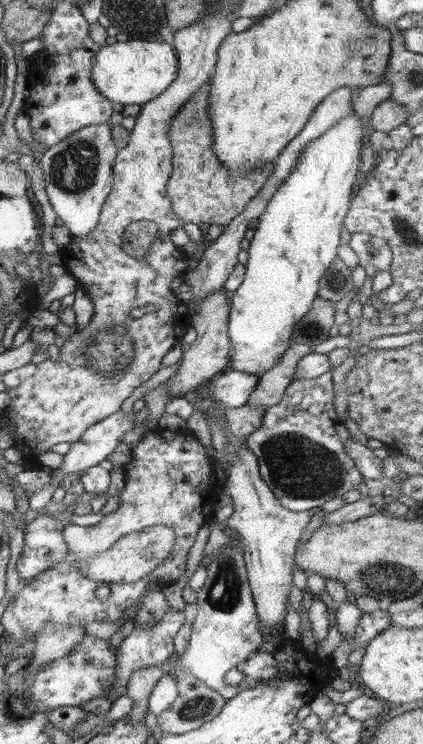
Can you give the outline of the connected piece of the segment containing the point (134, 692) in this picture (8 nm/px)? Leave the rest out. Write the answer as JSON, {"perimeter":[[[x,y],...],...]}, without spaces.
{"perimeter":[[[156,665],[148,668],[140,668],[140,671],[132,673],[128,679],[126,695],[133,698],[134,708],[130,711],[127,720],[143,722],[148,711],[149,696],[160,678],[168,672],[169,666]]]}

